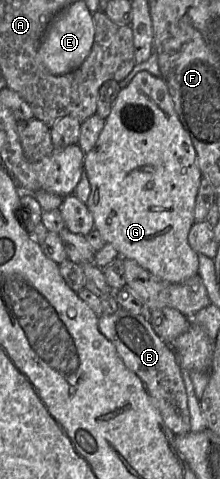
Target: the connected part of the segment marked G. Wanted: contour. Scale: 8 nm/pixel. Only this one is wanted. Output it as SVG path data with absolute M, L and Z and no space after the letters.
M141 71L127 87L120 90L109 116L105 119L104 127L96 144L85 154L83 165L91 187L86 206L93 216L94 229L100 233L106 243L111 244L123 259L135 261L139 266L163 281L182 283L198 274L198 253L190 247L188 234L195 223L194 208L202 173L197 165L197 155L192 140L180 122L168 86L161 77L153 76L147 71Z

